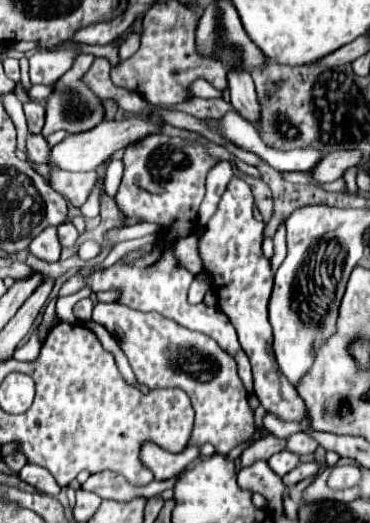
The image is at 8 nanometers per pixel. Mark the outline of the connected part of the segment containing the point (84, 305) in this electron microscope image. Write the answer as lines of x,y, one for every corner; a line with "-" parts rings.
89,298
79,300
79,302
73,306
73,314
75,314
75,318
81,320
81,322
91,320
91,314
93,314
93,302
91,302

